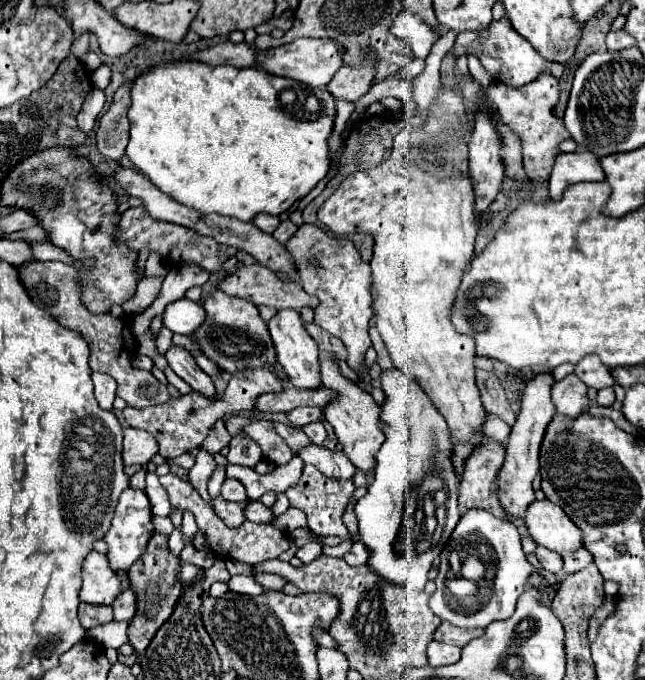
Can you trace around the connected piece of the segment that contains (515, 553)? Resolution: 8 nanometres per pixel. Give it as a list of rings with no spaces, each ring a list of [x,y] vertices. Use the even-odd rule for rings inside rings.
[[[469,509],[461,515],[451,539],[447,541],[447,547],[441,551],[441,571],[435,579],[437,583],[437,591],[431,595],[429,607],[433,609],[435,615],[439,615],[441,619],[457,625],[457,627],[487,627],[493,621],[501,621],[507,619],[509,615],[513,615],[515,603],[519,599],[519,595],[527,589],[527,579],[531,573],[535,573],[537,569],[525,559],[525,553],[521,549],[519,543],[519,531],[517,527],[507,521],[507,519],[499,519],[493,513],[485,511],[485,509]],[[475,553],[475,557],[493,557],[493,559],[483,559],[485,567],[489,571],[493,571],[491,581],[493,581],[493,595],[489,599],[489,603],[485,603],[481,609],[473,611],[473,613],[449,613],[449,603],[447,603],[447,581],[449,579],[459,579],[459,571],[461,565],[455,563],[455,559],[467,559]]]

